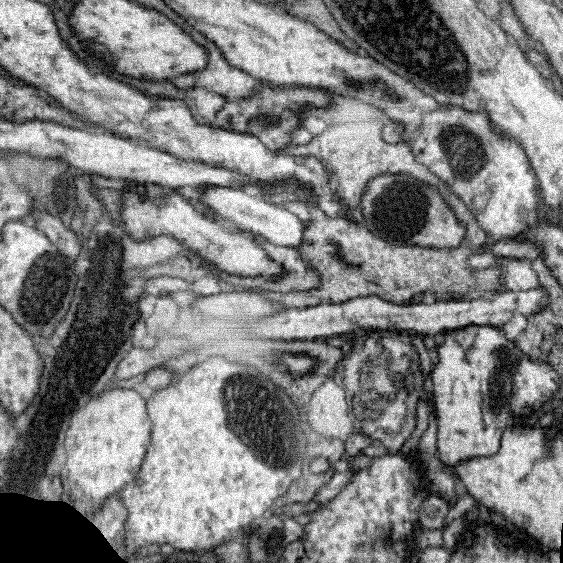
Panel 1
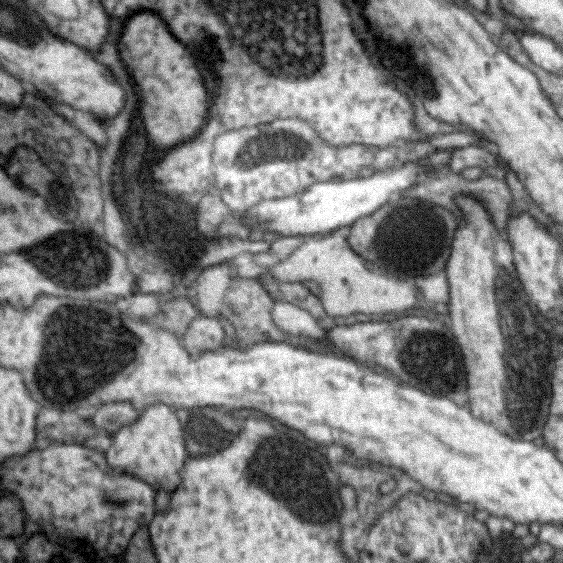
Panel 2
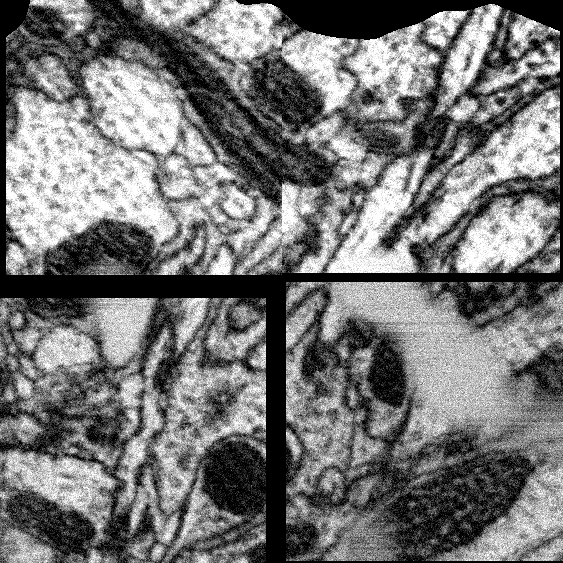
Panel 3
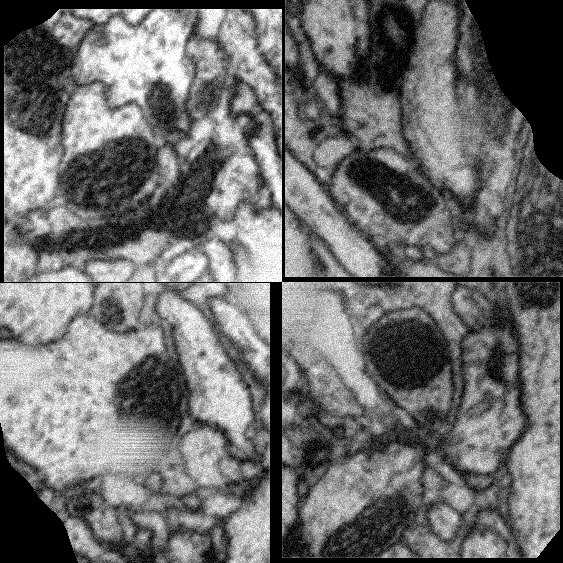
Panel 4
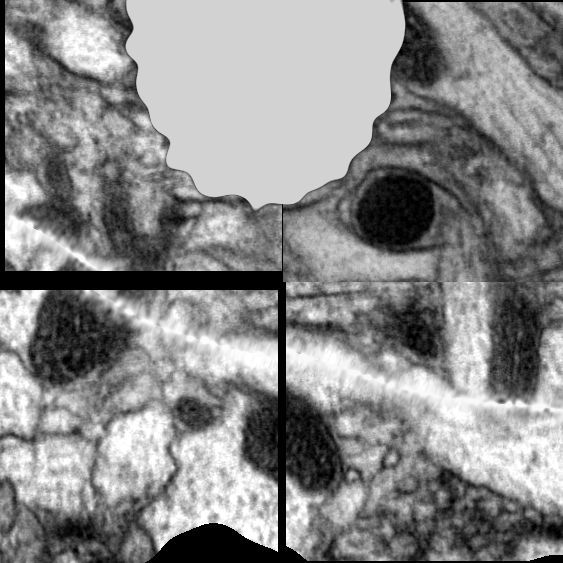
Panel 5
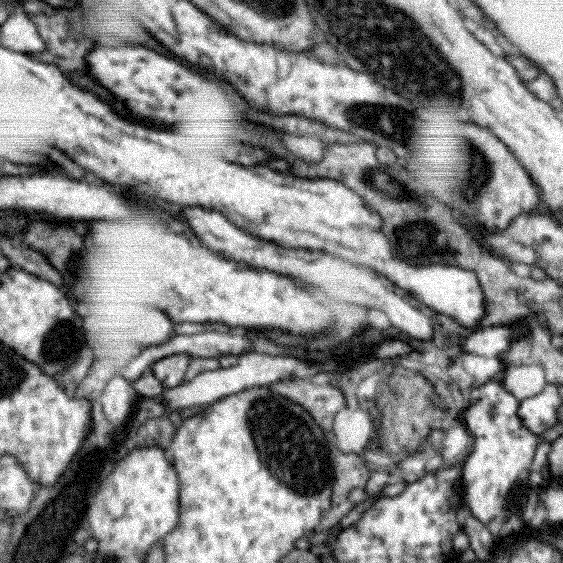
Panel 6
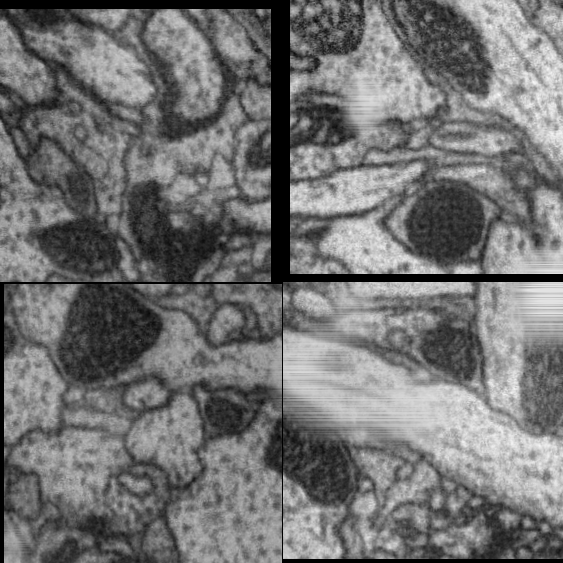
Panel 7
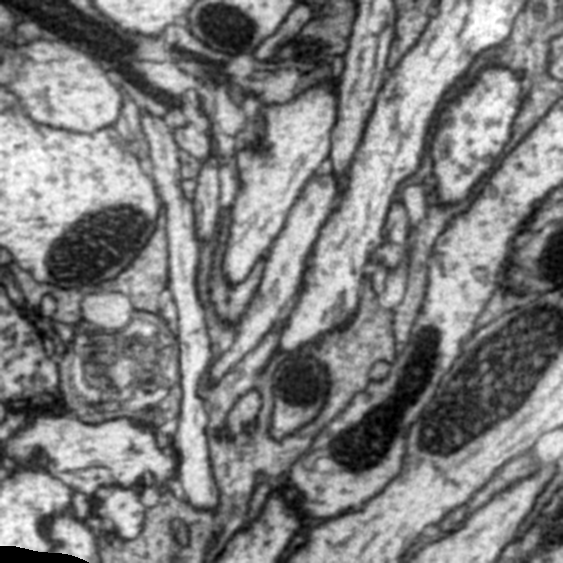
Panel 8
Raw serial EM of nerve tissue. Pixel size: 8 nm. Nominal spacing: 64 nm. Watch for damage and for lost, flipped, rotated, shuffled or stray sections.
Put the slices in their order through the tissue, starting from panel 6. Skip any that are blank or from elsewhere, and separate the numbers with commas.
6, 8, 1, 3, 4, 5, 7, 2

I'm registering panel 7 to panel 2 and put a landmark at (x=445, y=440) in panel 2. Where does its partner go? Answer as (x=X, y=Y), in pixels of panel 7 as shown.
(x=463, y=429)

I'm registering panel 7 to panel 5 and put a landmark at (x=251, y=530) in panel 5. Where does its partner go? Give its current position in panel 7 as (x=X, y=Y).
(x=274, y=533)

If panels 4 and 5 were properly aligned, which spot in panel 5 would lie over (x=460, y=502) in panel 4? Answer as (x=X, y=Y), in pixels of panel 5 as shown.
(x=545, y=263)

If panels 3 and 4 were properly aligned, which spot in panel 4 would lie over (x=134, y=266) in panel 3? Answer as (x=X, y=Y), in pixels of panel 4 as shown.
(x=173, y=381)

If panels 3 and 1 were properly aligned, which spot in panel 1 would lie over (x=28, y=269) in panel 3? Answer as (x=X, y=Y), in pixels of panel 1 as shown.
(x=295, y=488)

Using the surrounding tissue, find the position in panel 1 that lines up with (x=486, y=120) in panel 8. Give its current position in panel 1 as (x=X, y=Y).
(x=134, y=27)

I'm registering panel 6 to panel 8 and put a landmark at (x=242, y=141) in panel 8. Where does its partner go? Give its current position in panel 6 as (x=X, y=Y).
(x=174, y=315)

